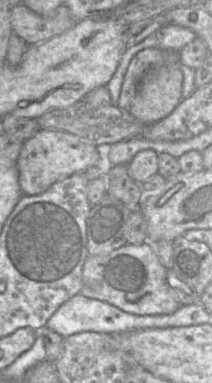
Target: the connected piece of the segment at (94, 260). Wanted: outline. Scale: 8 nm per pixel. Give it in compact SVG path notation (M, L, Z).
M126 244L108 254L87 257L82 270L80 294L136 315L172 314L181 304L167 285L166 272L153 244Z

